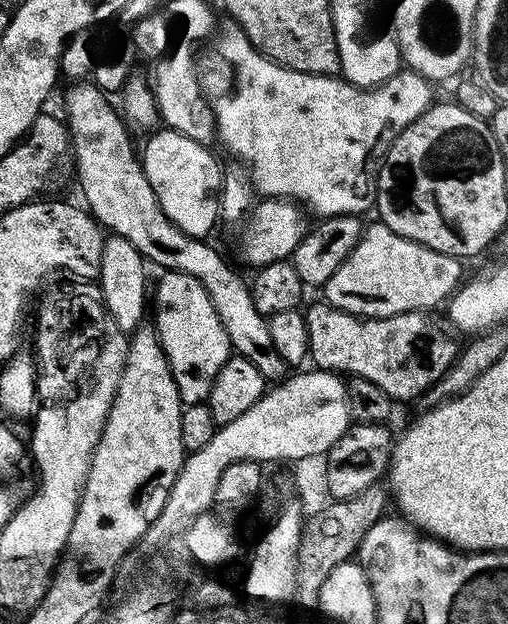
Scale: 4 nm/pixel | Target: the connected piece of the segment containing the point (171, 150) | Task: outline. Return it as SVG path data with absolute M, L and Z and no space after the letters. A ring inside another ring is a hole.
M157 130L140 153L141 165L145 167L147 182L159 198L163 214L187 235L194 238L208 237L208 232L219 224L219 193L223 187L223 171L206 145L192 140L182 132Z

